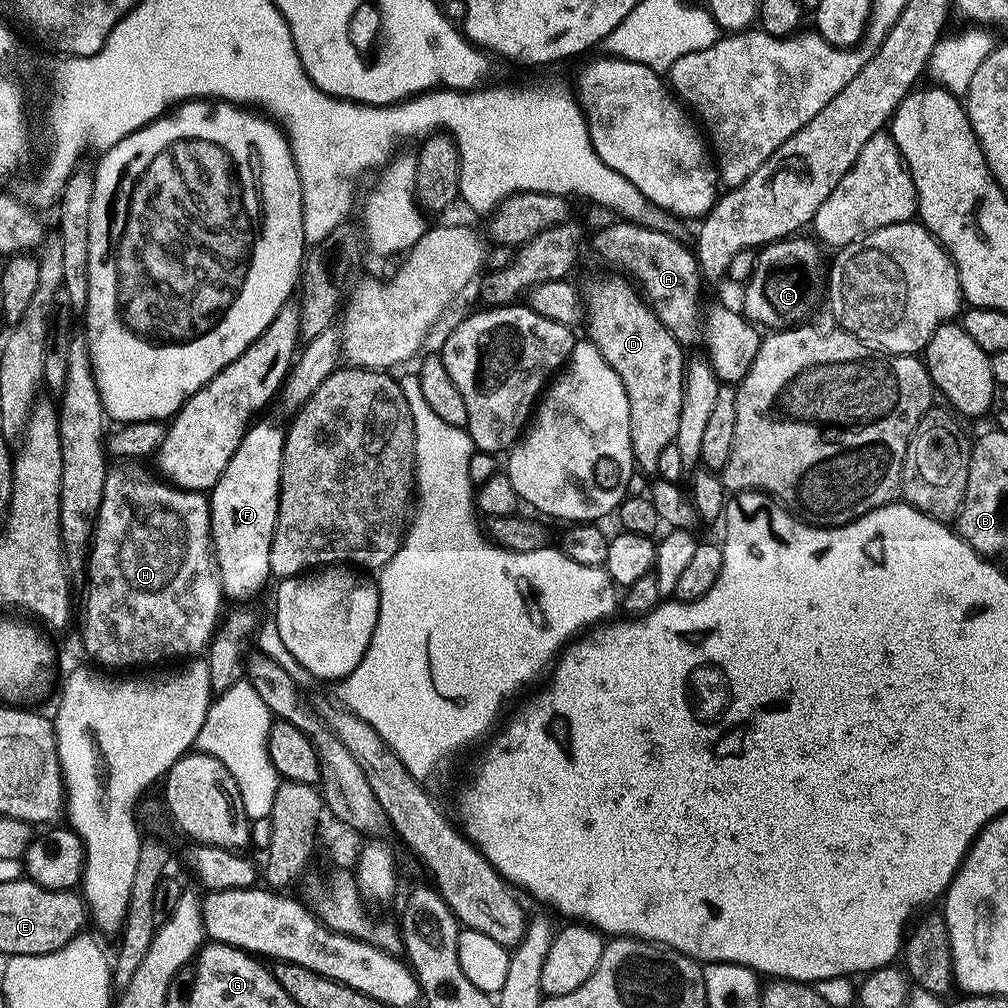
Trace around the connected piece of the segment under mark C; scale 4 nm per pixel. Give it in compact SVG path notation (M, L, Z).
M800 234L759 249L757 256L760 257L744 292L742 311L761 329L783 330L803 325L807 321L804 319L824 300L824 284L826 288L830 280L826 264L824 268L825 249L815 239L806 237Z

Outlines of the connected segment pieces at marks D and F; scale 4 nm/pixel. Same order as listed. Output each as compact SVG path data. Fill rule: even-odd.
M612 274L609 280L596 280L586 288L586 329L587 339L598 350L618 378L626 386L626 398L630 398L630 442L634 450L637 469L641 473L655 477L659 470L662 450L676 443L678 422L682 422L682 402L686 379L686 359L680 349L681 341L658 318L651 304L644 299L641 289L631 279Z
M259 421L249 428L246 438L243 439L242 446L239 447L238 452L231 459L225 474L219 480L218 486L210 494L212 547L216 553L216 566L220 569L220 581L224 587L225 597L229 601L236 600L232 602L252 602L252 599L267 586L268 580L271 581L273 579L272 571L270 570L270 550L274 542L274 530L277 528L278 510L280 509L281 472L284 465L284 448L287 433L283 427L280 428L272 422L261 422Z

